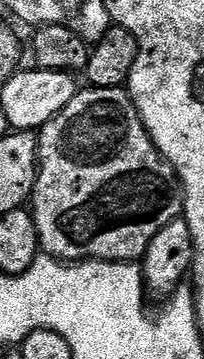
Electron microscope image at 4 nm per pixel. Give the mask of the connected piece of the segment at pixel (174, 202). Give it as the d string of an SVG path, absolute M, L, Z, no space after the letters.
M89 87L88 90L78 90L77 96L71 101L71 105L67 105L67 109L63 109L63 113L59 113L51 121L47 121L47 125L41 128L37 135L37 161L39 166L37 168L37 180L31 196L31 210L40 250L53 259L62 261L98 259L112 263L131 263L144 256L147 245L151 245L155 233L159 233L159 229L163 229L163 225L168 225L170 221L182 218L183 192L181 179L177 176L177 170L164 159L157 146L153 144L153 138L147 133L141 115L137 111L137 106L133 103L133 99L125 87L116 87L115 89Z

